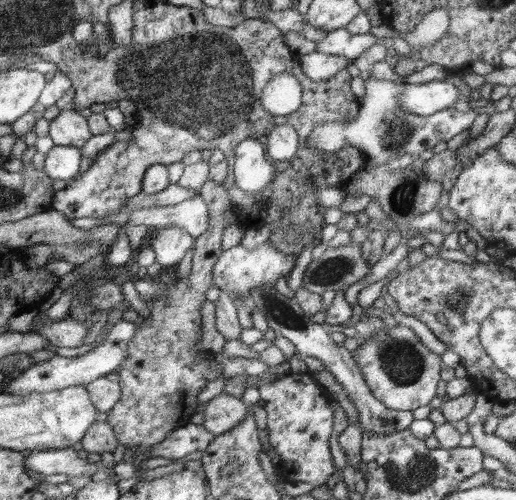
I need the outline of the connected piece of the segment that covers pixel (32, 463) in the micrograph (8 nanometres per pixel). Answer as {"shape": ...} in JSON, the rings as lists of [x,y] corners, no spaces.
{"shape":[[[73,447],[56,451],[32,451],[25,459],[27,468],[42,475],[64,474],[70,477],[79,475],[94,475],[100,465],[89,463],[87,458],[81,459]]]}

